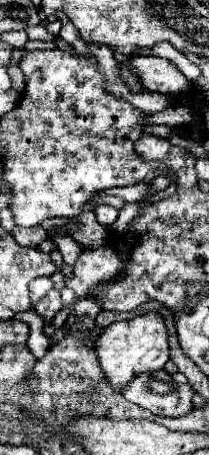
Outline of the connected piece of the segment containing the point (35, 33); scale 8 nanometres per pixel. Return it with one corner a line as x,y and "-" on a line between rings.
33,26
33,28
27,28
25,30
27,32
27,38
29,40
43,40
43,42
51,42
55,36
53,34
49,34
47,30
45,30
45,26

